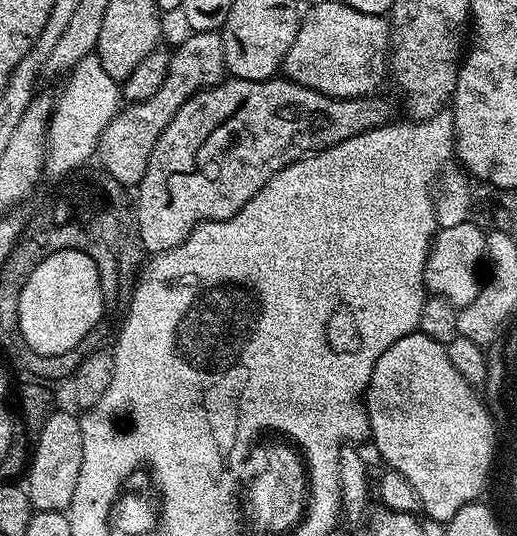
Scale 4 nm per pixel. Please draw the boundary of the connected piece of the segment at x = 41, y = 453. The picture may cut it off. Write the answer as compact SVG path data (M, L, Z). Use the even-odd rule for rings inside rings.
M54 409L36 432L24 490L34 511L64 511L70 508L76 480L80 478L80 461L84 461L84 437L78 415ZM30 471L30 476L29 475Z

